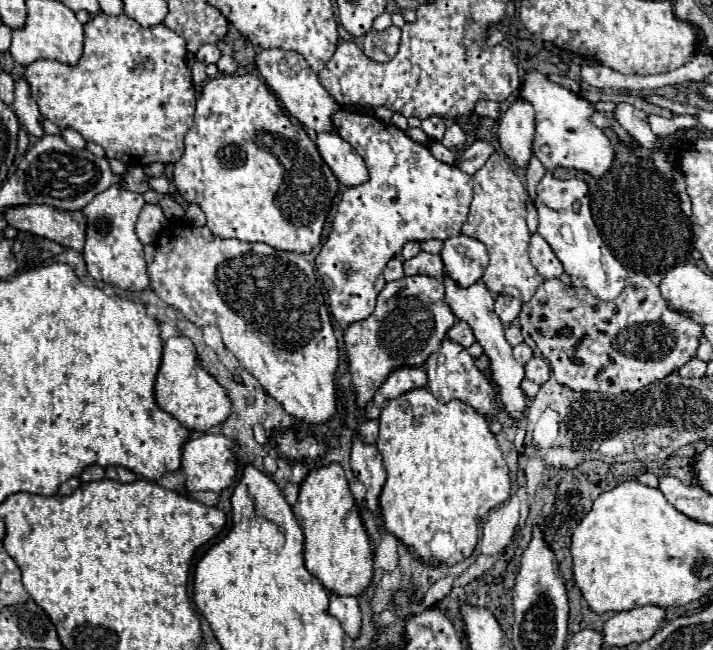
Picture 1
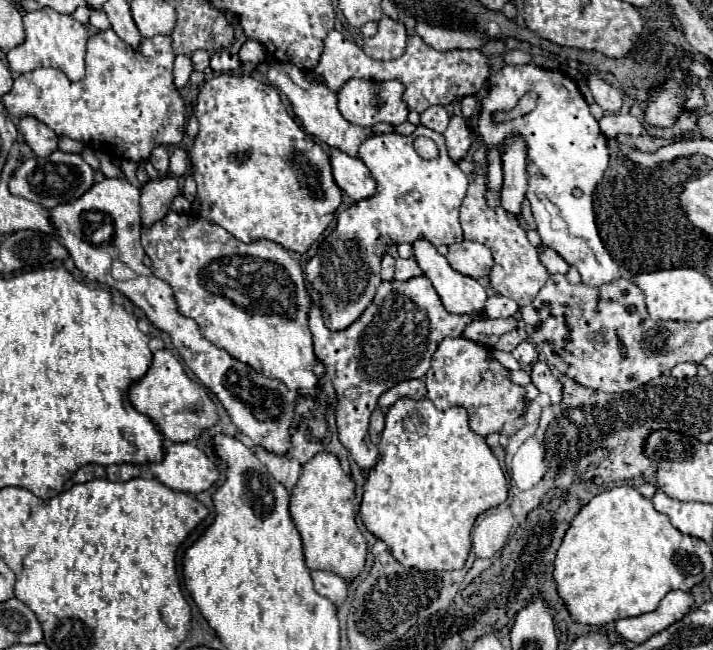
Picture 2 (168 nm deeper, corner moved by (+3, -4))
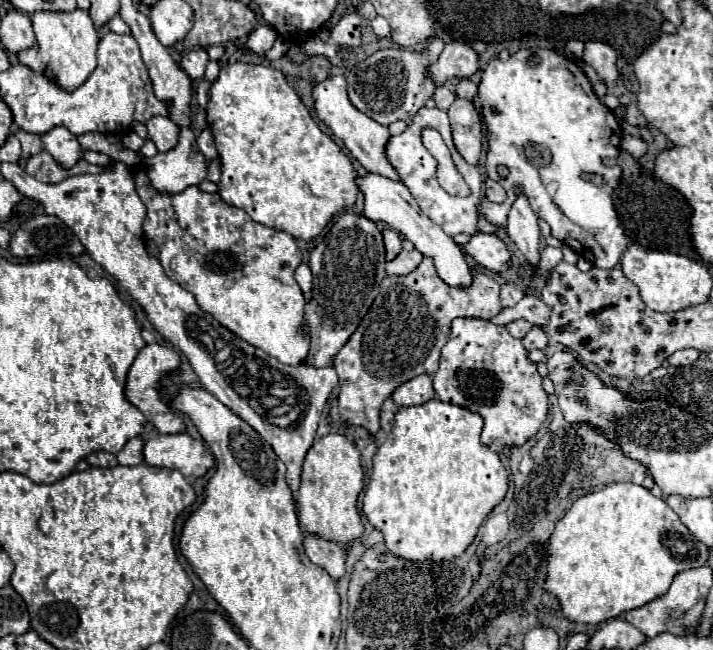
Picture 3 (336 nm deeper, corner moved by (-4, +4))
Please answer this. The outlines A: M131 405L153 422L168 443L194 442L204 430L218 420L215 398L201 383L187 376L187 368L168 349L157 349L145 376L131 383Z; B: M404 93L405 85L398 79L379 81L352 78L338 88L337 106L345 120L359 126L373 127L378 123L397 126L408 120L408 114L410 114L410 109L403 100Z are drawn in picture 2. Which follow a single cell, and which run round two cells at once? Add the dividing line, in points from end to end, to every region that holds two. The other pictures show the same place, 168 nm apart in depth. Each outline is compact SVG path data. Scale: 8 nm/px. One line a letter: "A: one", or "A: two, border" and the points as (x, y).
A: one
B: one

